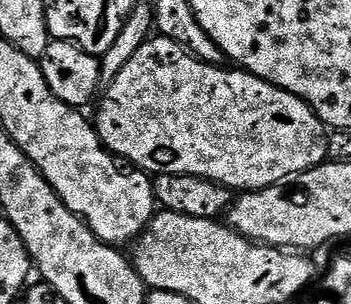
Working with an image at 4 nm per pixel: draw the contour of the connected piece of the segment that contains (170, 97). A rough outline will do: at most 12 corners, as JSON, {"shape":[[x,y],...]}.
{"shape":[[152,36],[93,125],[233,192],[320,166],[311,105]]}

